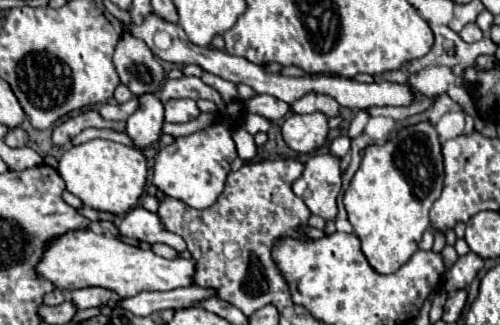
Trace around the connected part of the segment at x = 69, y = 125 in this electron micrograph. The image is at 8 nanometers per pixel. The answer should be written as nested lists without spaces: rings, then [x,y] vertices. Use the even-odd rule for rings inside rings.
[[[85,110],[73,118],[69,118],[67,122],[59,124],[53,128],[53,144],[55,146],[65,146],[69,144],[81,130],[89,128],[89,126],[95,126],[95,128],[111,128],[111,130],[117,130],[117,132],[123,132],[125,130],[125,124],[123,122],[107,122],[103,120],[97,110]]]

